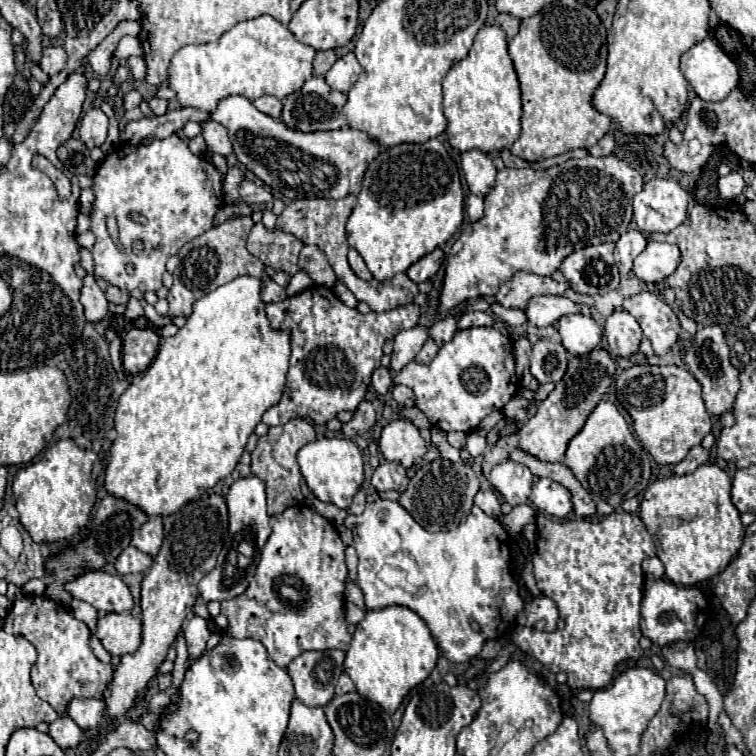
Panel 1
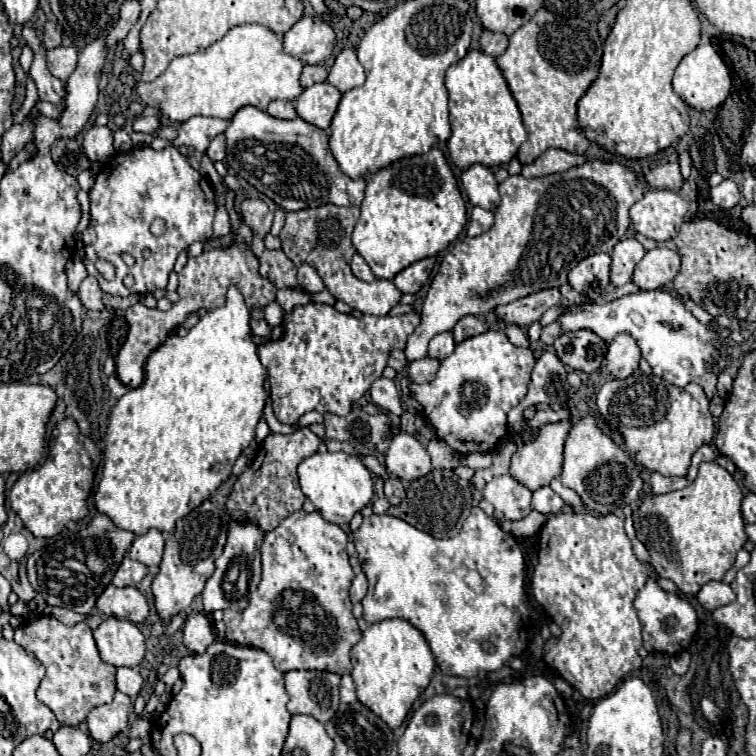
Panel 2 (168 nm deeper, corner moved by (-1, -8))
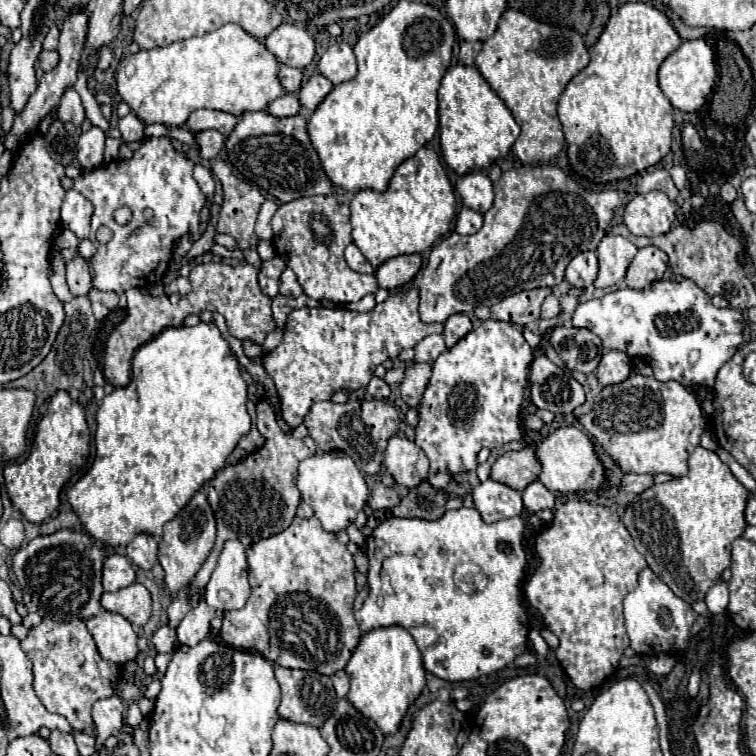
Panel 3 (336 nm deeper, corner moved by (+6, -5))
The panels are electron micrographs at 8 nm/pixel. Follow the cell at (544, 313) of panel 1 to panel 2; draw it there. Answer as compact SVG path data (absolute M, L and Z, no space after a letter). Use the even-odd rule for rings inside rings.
M648 290L622 296L618 300L606 304L580 304L568 308L560 318L560 324L566 332L570 330L592 330L604 342L612 342L618 334L630 334L644 360L652 366L654 376L664 378L674 386L686 386L690 382L700 384L704 394L712 398L716 394L716 378L718 374L710 370L712 364L718 362L722 340L718 336L716 322L702 324L692 316L682 304L682 300L666 290Z

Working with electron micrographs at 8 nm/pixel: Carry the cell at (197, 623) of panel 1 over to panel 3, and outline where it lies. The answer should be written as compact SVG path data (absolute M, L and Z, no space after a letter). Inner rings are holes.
M199 599L199 603L177 625L179 643L195 647L201 639L205 639L209 635L209 629L211 629L209 621L213 617L215 617L215 611L203 599Z

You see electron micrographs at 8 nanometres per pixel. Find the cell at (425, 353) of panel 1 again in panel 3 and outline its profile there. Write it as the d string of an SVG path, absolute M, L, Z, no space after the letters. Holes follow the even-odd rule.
M409 363L405 367L405 377L401 381L401 399L407 407L417 407L421 395L429 383L431 365L429 363Z

